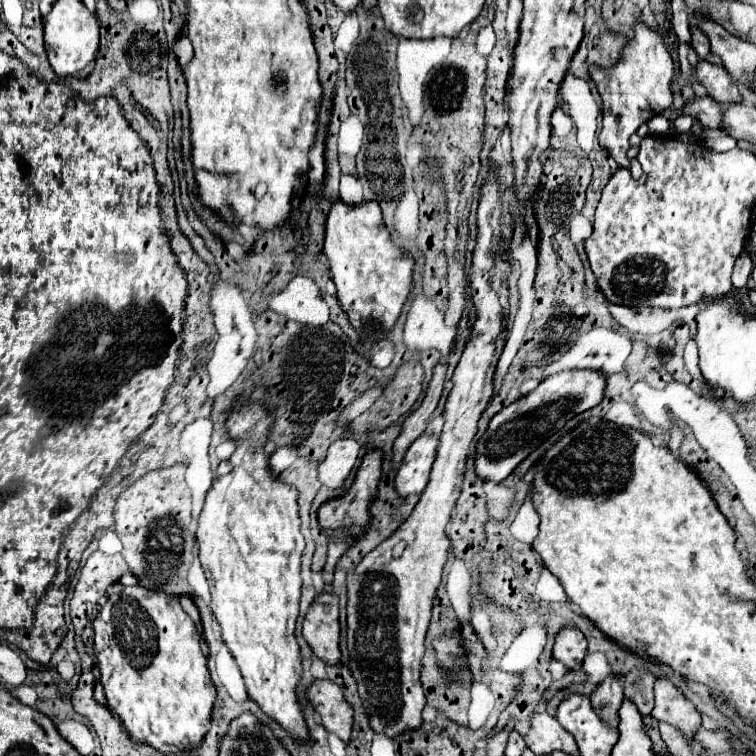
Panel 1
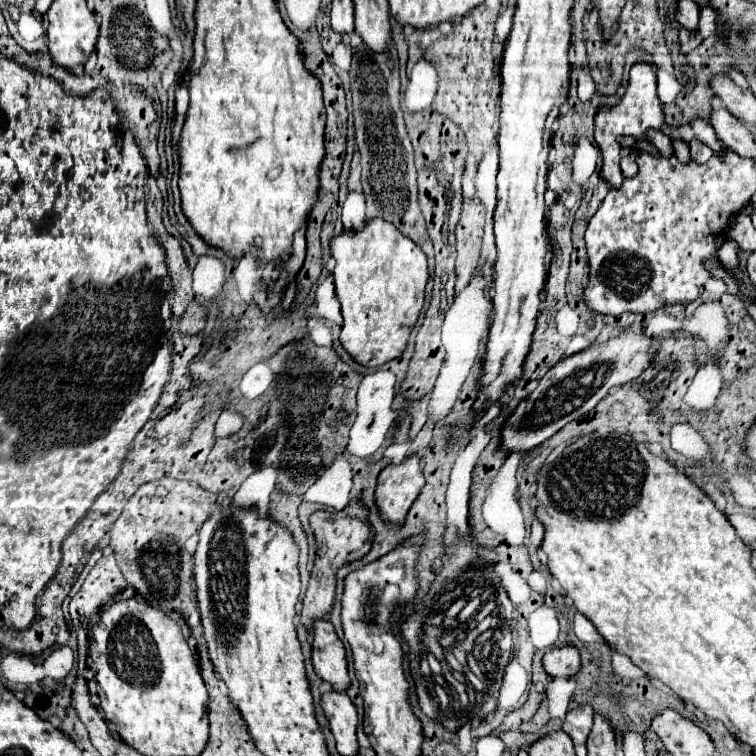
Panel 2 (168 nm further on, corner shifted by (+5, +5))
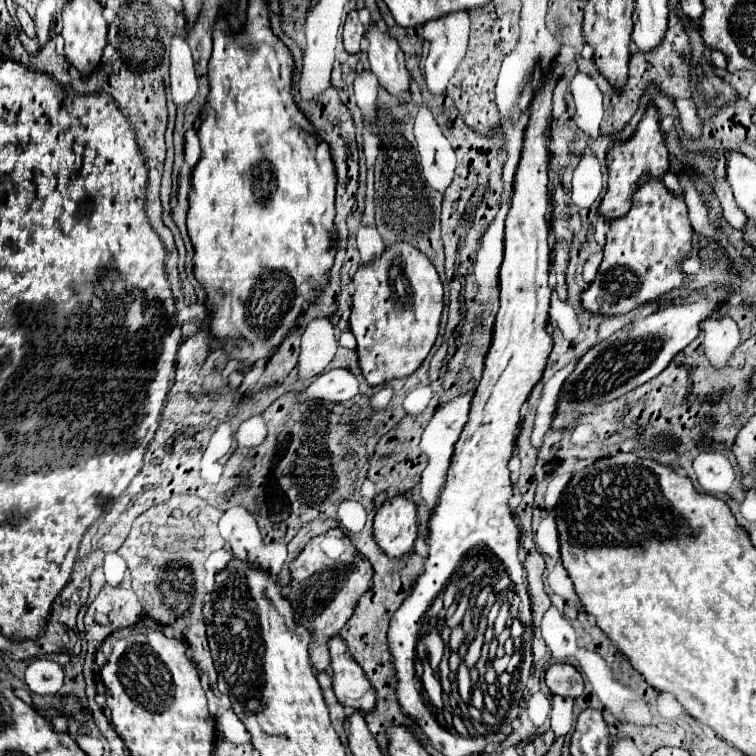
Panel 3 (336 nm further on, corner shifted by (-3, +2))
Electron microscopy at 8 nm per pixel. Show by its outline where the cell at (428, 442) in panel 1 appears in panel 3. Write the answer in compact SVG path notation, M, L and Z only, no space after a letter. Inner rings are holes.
M405 493L389 497L375 513L373 523L375 541L389 553L389 557L401 557L409 553L417 539L417 505Z

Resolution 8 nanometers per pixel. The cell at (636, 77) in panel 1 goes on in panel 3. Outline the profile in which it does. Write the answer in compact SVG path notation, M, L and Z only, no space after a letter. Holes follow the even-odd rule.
M655 103L647 105L645 115L639 121L635 133L627 141L619 141L609 149L607 169L609 169L607 193L599 205L599 215L603 215L605 219L615 219L629 211L631 195L635 193L637 185L641 185L641 181L649 177L661 177L669 169L669 151L665 145L665 135L659 123L659 109Z

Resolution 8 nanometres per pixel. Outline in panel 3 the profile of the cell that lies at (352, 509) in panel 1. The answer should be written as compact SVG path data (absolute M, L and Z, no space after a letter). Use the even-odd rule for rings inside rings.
M335 527L311 539L311 543L307 543L307 547L289 567L291 567L293 583L291 583L291 593L287 597L289 601L293 601L297 623L305 625L305 629L313 637L309 643L313 667L317 671L325 671L331 661L327 651L327 641L341 631L341 627L353 615L357 599L369 589L373 575L371 563L363 555L359 555L359 551L351 545L343 529Z

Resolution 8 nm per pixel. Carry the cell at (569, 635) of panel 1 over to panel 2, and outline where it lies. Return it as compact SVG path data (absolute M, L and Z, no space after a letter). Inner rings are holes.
M573 646L553 648L543 656L543 668L551 678L573 678L579 672L579 652Z

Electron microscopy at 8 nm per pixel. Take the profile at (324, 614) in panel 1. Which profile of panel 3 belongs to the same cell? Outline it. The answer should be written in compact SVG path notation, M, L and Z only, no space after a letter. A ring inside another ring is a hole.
M341 637L329 641L331 667L333 667L333 691L341 705L371 711L375 705L375 689L367 681L363 669L355 663L353 655L347 649L347 643Z

